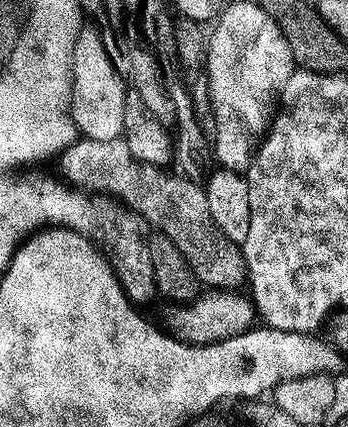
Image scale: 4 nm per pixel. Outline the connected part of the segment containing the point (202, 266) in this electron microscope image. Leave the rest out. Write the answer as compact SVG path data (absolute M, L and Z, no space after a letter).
M79 138L60 153L61 179L83 193L109 194L120 204L125 204L146 219L151 229L172 238L184 254L188 266L194 271L195 281L211 289L238 290L247 283L246 263L242 249L221 232L209 213L207 189L197 180L187 180L166 168L157 168L138 160L128 150L126 141L88 140Z

